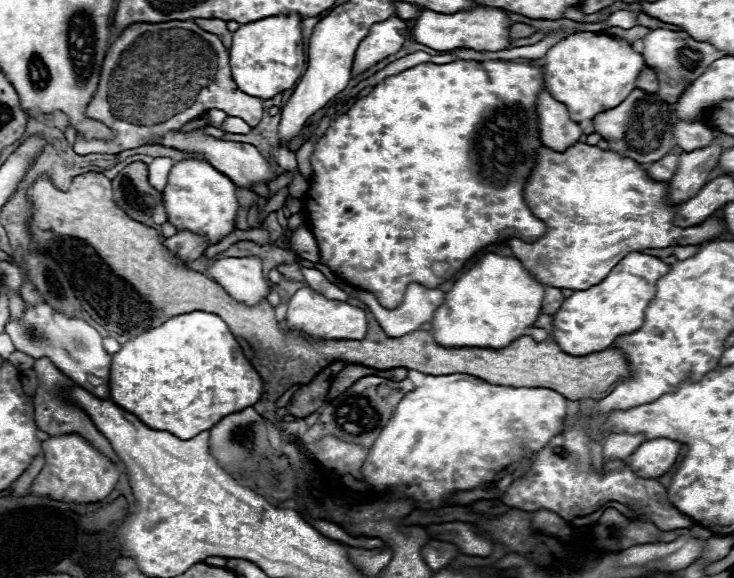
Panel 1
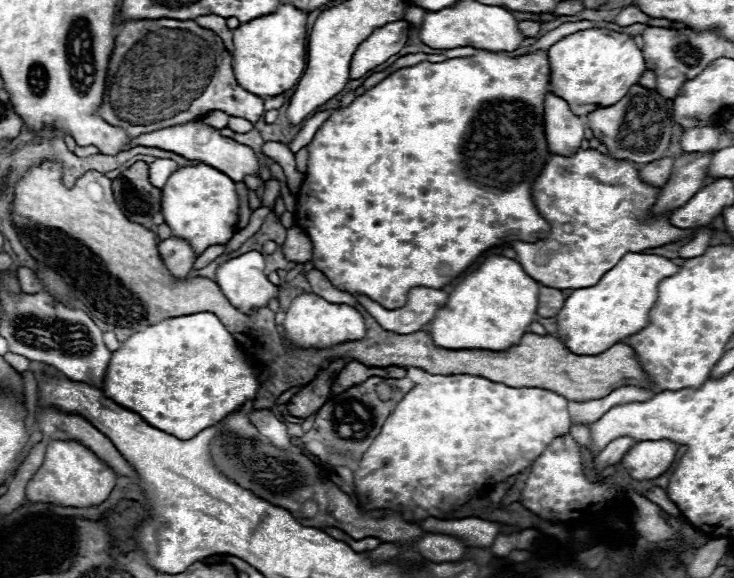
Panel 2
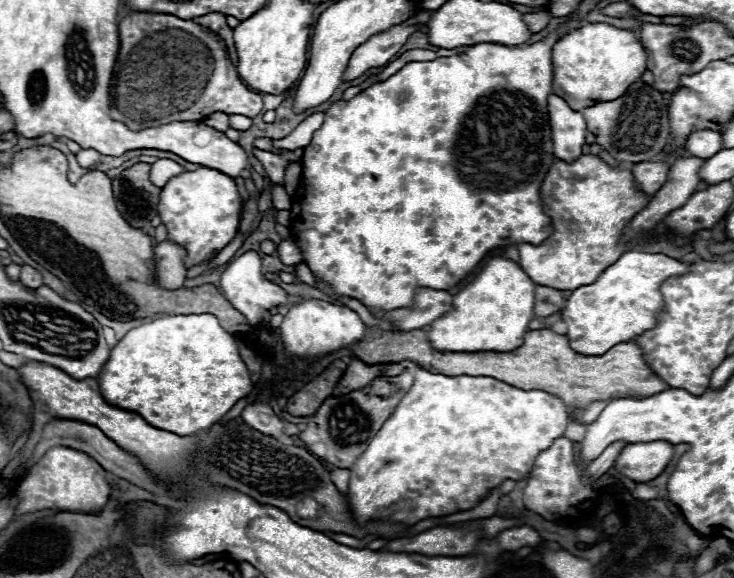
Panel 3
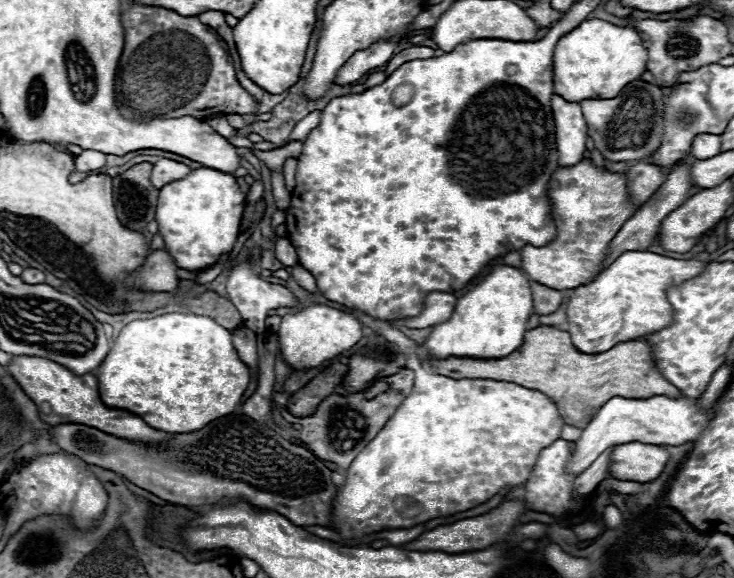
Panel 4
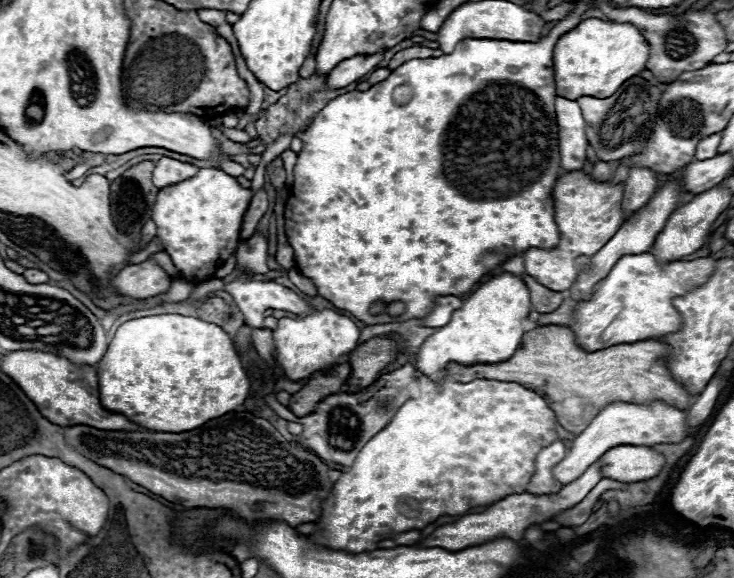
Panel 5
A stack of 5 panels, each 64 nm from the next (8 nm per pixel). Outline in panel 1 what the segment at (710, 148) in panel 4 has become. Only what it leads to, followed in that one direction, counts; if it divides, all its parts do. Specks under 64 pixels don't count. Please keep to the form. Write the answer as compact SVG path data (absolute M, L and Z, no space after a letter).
M678 122L674 128L674 136L678 140L678 146L684 152L692 152L696 148L706 148L716 140L716 130L700 124L700 122Z

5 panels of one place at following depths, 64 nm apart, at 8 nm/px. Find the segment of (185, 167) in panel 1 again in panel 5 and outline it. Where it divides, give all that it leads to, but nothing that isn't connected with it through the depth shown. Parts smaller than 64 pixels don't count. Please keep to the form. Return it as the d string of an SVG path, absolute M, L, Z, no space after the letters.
M202 168L194 178L166 186L158 192L152 208L156 236L160 238L164 252L180 270L182 280L202 284L216 274L210 270L218 268L218 264L222 266L234 254L250 200L252 190L242 188L236 178L218 168Z

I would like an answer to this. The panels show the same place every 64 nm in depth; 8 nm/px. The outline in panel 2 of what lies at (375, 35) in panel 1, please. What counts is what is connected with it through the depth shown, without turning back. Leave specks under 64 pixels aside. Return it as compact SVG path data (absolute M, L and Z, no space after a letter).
M390 22L386 26L380 26L372 32L368 40L364 40L358 50L352 56L350 62L350 80L356 80L364 76L368 70L380 66L390 56L398 54L404 48L404 42L408 38L410 22Z

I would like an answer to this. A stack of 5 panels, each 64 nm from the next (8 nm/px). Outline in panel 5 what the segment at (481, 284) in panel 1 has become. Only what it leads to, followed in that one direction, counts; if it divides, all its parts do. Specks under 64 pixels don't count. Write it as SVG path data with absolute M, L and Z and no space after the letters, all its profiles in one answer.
M508 272L494 276L464 300L462 308L452 314L452 320L446 326L436 328L436 332L424 340L424 344L416 354L416 376L432 376L432 380L444 382L448 380L446 370L448 370L448 364L452 362L454 364L492 364L492 360L508 360L508 356L512 356L512 352L516 352L516 348L520 346L520 340L524 336L522 320L528 316L528 312L530 312L530 294L522 278Z

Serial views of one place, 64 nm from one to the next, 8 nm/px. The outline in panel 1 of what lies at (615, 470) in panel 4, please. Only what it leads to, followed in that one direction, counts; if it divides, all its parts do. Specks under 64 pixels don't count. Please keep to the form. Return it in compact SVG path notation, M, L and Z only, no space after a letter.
M654 438L642 442L628 458L626 464L636 476L662 476L672 468L682 444L668 438Z

